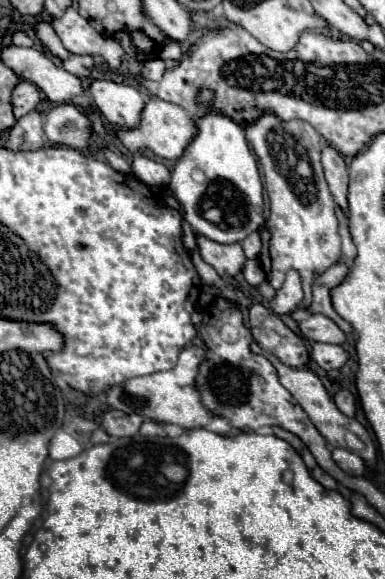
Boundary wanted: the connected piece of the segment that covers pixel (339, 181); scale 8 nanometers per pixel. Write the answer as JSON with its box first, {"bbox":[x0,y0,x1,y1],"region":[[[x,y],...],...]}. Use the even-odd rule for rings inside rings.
{"bbox":[322,145,348,215],"region":[[[330,145],[322,147],[322,167],[326,173],[326,181],[330,187],[330,193],[334,201],[340,205],[344,215],[348,215],[348,167],[344,163],[344,157]]]}

